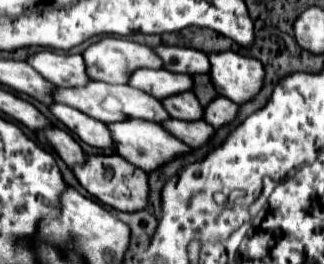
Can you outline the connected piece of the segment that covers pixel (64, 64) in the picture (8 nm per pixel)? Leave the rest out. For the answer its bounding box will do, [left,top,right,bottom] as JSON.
[27,51,89,87]

